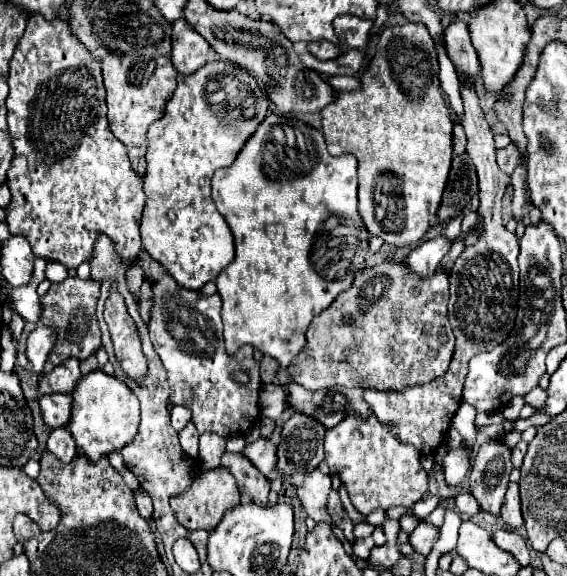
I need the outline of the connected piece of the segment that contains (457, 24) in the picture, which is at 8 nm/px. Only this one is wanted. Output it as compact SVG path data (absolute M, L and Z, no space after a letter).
M454 19L446 29L444 29L444 41L446 41L446 51L452 63L458 69L464 69L470 77L480 71L478 65L478 55L470 43L470 33L468 25L462 19Z

